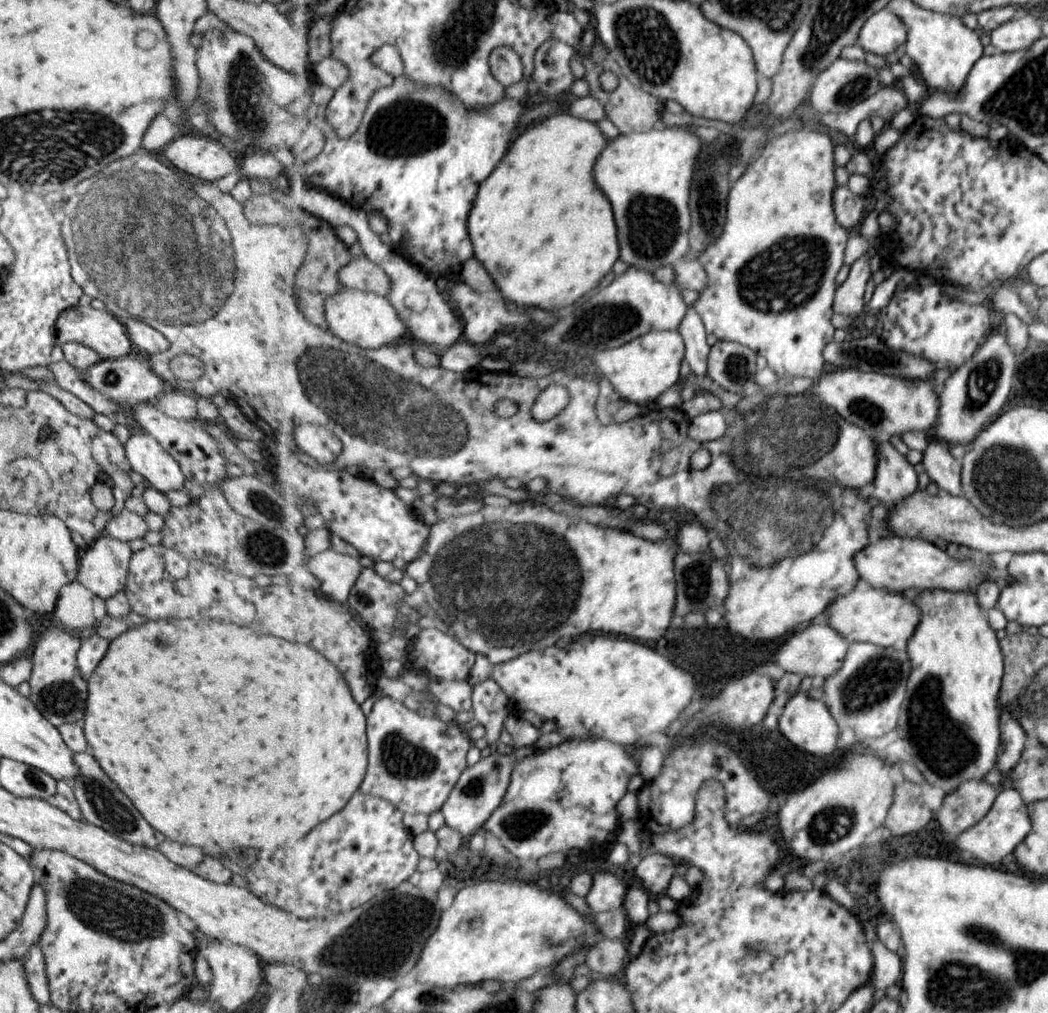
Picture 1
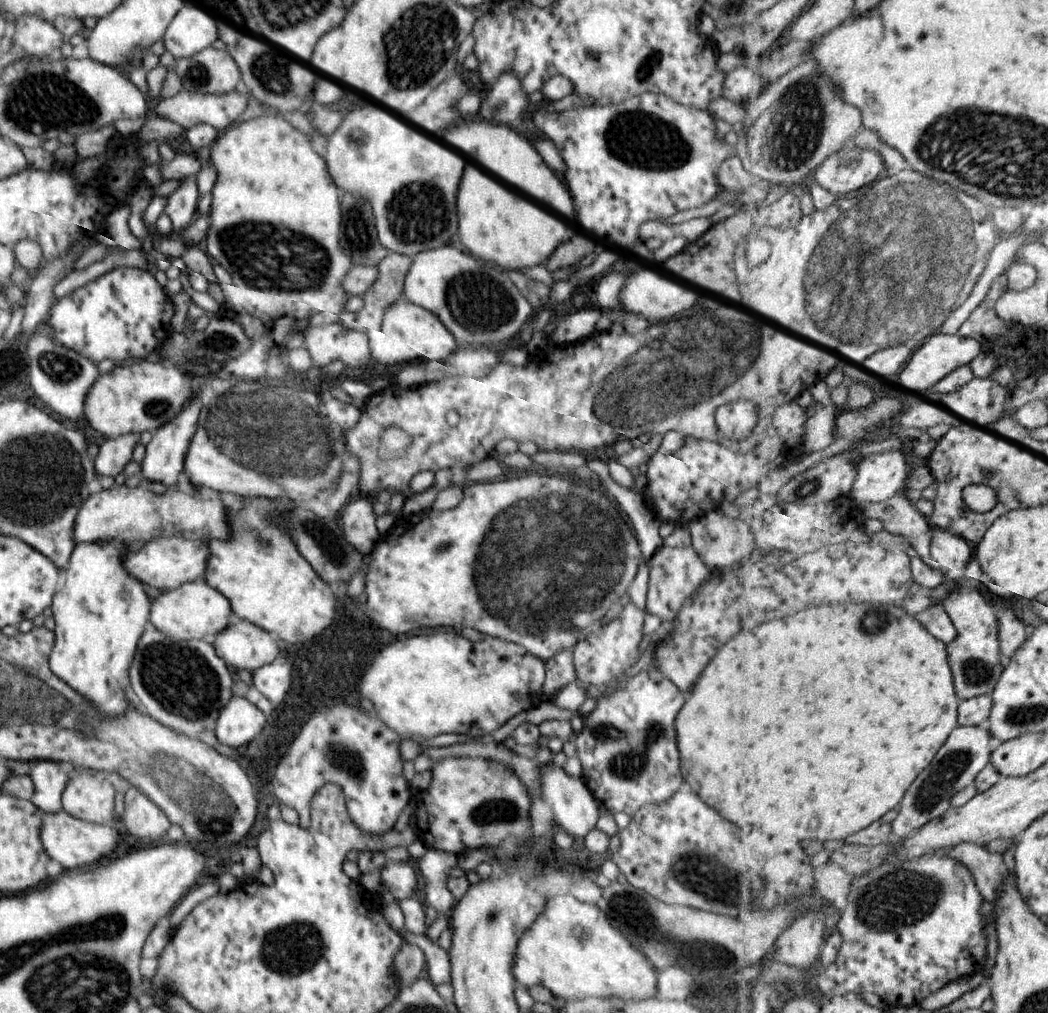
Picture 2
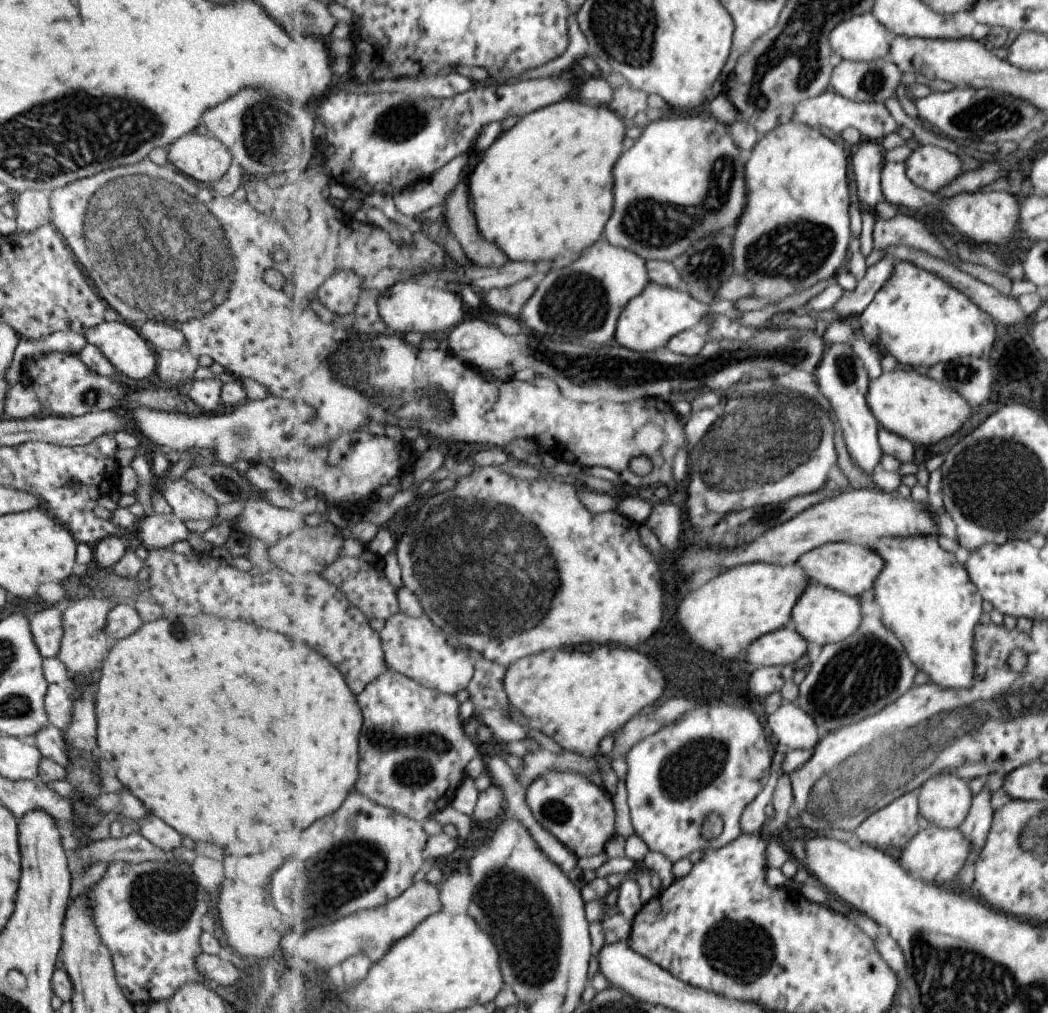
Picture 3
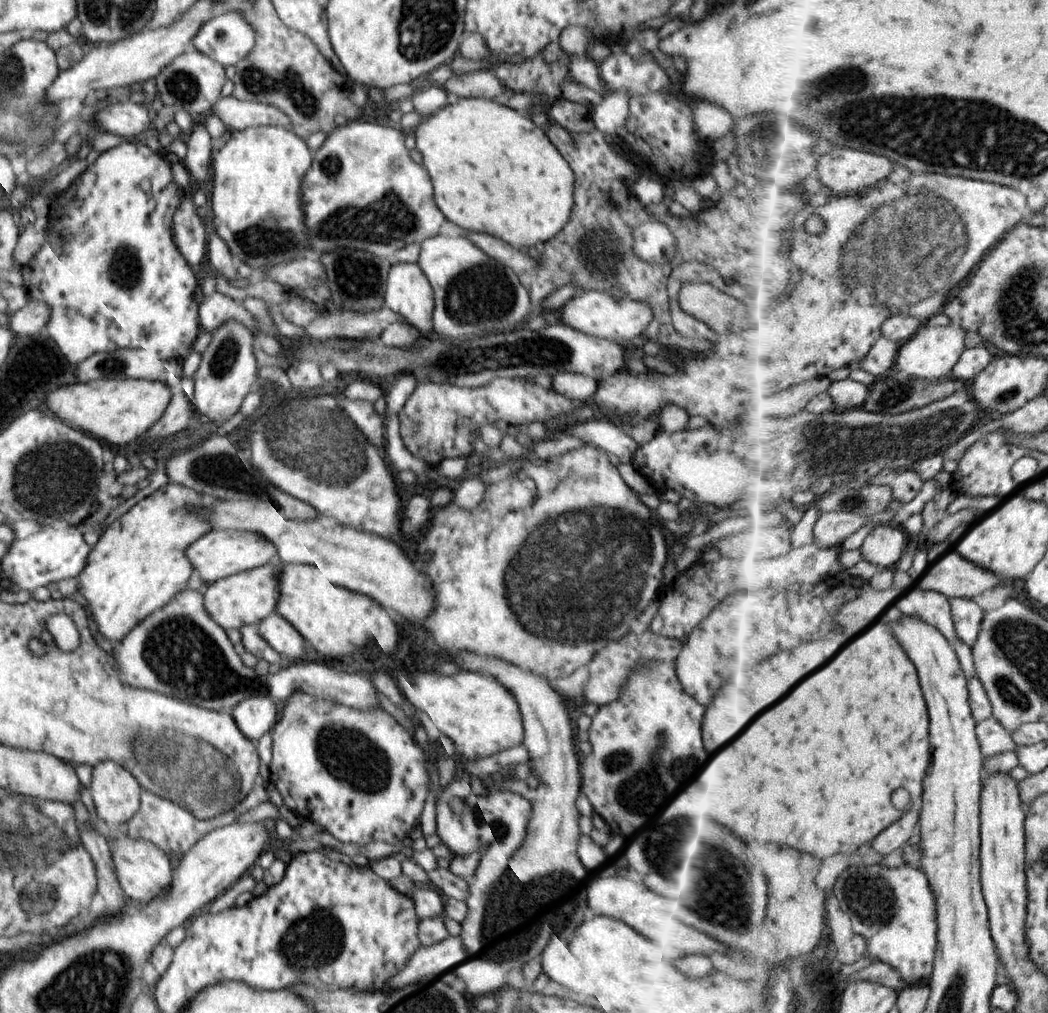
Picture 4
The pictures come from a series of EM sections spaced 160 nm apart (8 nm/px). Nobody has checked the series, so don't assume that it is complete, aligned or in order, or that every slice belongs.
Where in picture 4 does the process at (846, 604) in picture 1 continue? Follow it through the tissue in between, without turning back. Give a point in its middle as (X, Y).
(245, 598)

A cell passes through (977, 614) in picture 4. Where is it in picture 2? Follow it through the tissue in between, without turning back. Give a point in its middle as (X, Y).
(1013, 632)

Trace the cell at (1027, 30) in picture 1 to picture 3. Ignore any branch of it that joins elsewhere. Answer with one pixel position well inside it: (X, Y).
(1030, 51)

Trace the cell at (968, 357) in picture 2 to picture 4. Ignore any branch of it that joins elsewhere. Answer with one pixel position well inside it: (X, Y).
(931, 353)

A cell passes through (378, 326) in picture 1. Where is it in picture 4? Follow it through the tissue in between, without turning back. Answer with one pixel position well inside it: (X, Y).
(601, 315)

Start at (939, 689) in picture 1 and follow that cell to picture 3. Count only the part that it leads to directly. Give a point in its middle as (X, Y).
(925, 595)

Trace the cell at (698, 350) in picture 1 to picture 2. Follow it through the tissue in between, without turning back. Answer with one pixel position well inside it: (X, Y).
(387, 287)

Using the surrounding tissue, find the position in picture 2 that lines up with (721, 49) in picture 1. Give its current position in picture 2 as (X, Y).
(333, 59)

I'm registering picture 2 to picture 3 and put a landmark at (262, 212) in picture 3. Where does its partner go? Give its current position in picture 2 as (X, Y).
(786, 227)

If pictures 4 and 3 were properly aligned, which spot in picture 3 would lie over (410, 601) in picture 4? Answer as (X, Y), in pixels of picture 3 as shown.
(642, 596)

